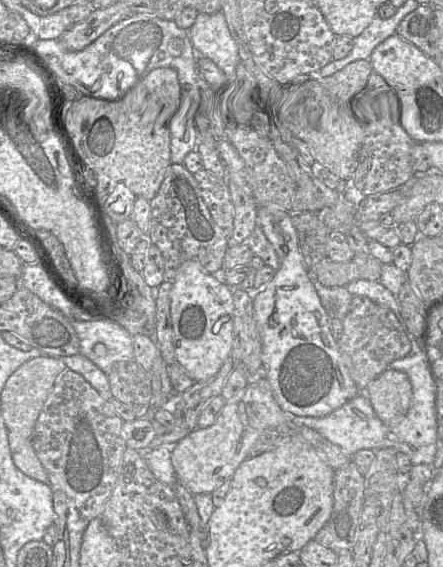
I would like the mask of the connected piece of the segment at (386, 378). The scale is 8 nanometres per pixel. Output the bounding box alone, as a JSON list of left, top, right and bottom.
[365,368,412,426]

